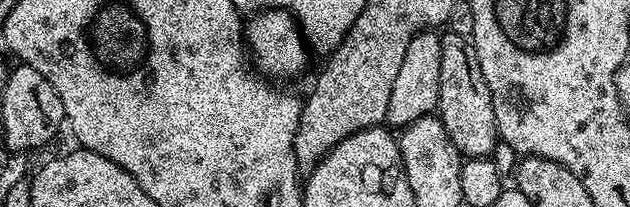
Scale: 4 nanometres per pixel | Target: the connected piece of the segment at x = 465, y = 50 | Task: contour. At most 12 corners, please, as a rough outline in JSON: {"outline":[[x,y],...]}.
{"outline":[[441,34],[436,113],[465,158],[499,146],[472,41]]}

